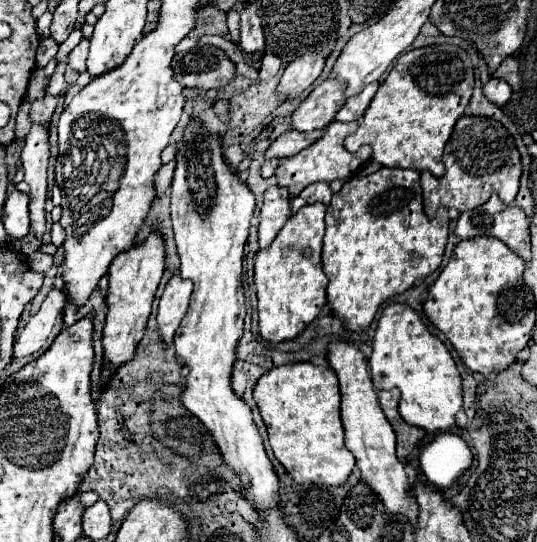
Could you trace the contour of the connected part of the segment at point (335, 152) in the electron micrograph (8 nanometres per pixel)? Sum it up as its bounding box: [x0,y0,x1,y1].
[276,122,358,196]

